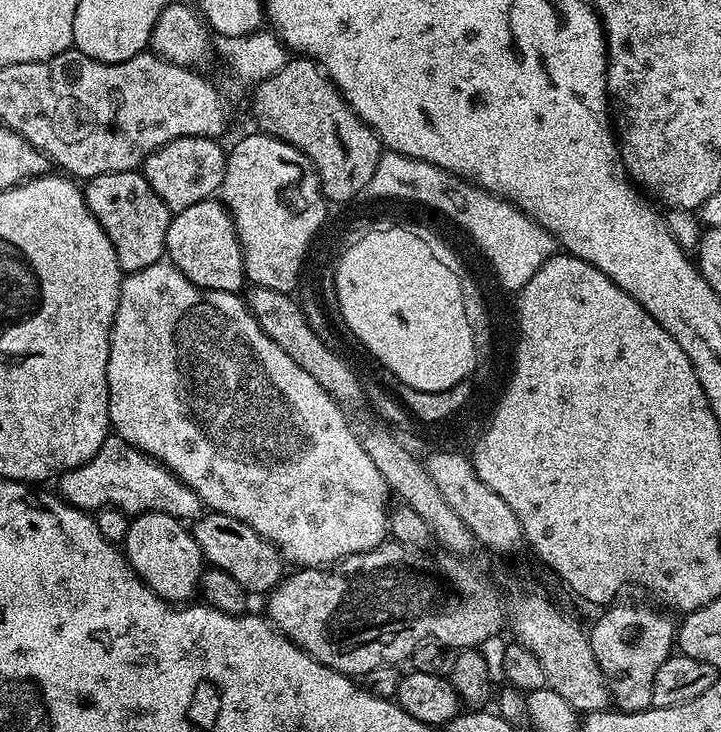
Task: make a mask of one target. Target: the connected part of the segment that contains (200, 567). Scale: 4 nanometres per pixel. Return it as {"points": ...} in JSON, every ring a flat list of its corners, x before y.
{"points":[[161,512,133,515,128,522,126,538,122,541,122,551,138,578,150,590,154,590,158,598,180,606,191,601,195,597,192,595,197,595,206,561,185,521,175,520,170,514]]}

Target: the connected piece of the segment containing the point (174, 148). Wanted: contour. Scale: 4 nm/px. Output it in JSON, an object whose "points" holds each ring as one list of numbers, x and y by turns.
{"points":[[183,136,174,142,166,142,166,146,154,150,144,159,142,171,146,182,150,182,154,194,158,194,158,198,162,198,173,213,219,193,226,152,216,144,219,143,210,136]]}

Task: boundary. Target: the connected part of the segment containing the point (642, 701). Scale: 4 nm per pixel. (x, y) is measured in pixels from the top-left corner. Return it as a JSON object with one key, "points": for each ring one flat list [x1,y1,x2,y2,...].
{"points":[[613,603,607,610,601,611,604,613,601,614,600,621,588,632,588,641,602,674,608,680,608,691,615,707,621,712,642,712,645,708,652,707,654,674,658,674,658,666,662,666,662,662,673,655,678,628,674,620,672,624,673,617,659,607,656,609,648,604,620,603]]}

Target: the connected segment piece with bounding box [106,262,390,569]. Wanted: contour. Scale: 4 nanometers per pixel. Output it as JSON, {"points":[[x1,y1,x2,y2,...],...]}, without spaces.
{"points":[[170,262,146,266,146,270,141,272,127,273,120,282,118,310,116,311,114,326,110,334,110,358,106,362,106,386,108,387,108,423,115,435,121,436,126,442,130,442,130,446,134,446,139,452,145,452,147,456,151,456,154,460,159,460,164,467,169,468,177,478,182,482,186,482,186,486,190,486,190,490,194,490,194,494,198,494,201,505,205,509,221,512,230,518,238,518,238,522,246,522,246,526,258,530,258,534,262,534,262,538,266,538,276,547,289,565,296,564,292,566,295,566,297,569,331,566,337,560,344,560,346,557,351,556,353,552,369,552,376,545,385,543,386,533,388,532,388,518,384,503,390,500,388,483,382,478,382,474,378,472,378,466,374,466,374,462,370,462,370,454,366,454,358,432,355,432,348,425,348,420,344,417,345,409,332,399,330,393,322,390,322,386,318,386,318,382,314,382,314,378,310,378,310,374,306,374,306,370,302,370,302,366,298,366,298,362,294,362,294,358,290,358,290,354,286,354,286,350,282,350,282,346,278,346,278,342,274,342,264,333,260,323,252,317,252,311,249,310,247,303,237,293,200,288,194,282,187,280]]}

